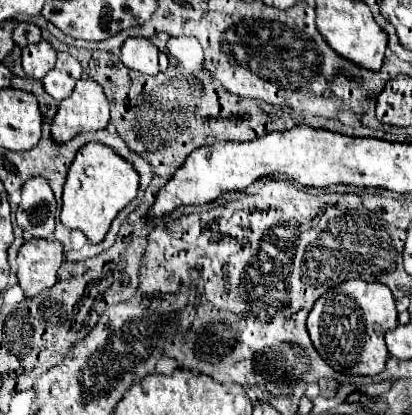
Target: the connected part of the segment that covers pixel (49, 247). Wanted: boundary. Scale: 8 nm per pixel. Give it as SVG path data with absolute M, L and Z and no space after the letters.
M27 240L17 254L17 278L25 298L49 290L57 282L57 270L63 262L63 246L57 240Z

